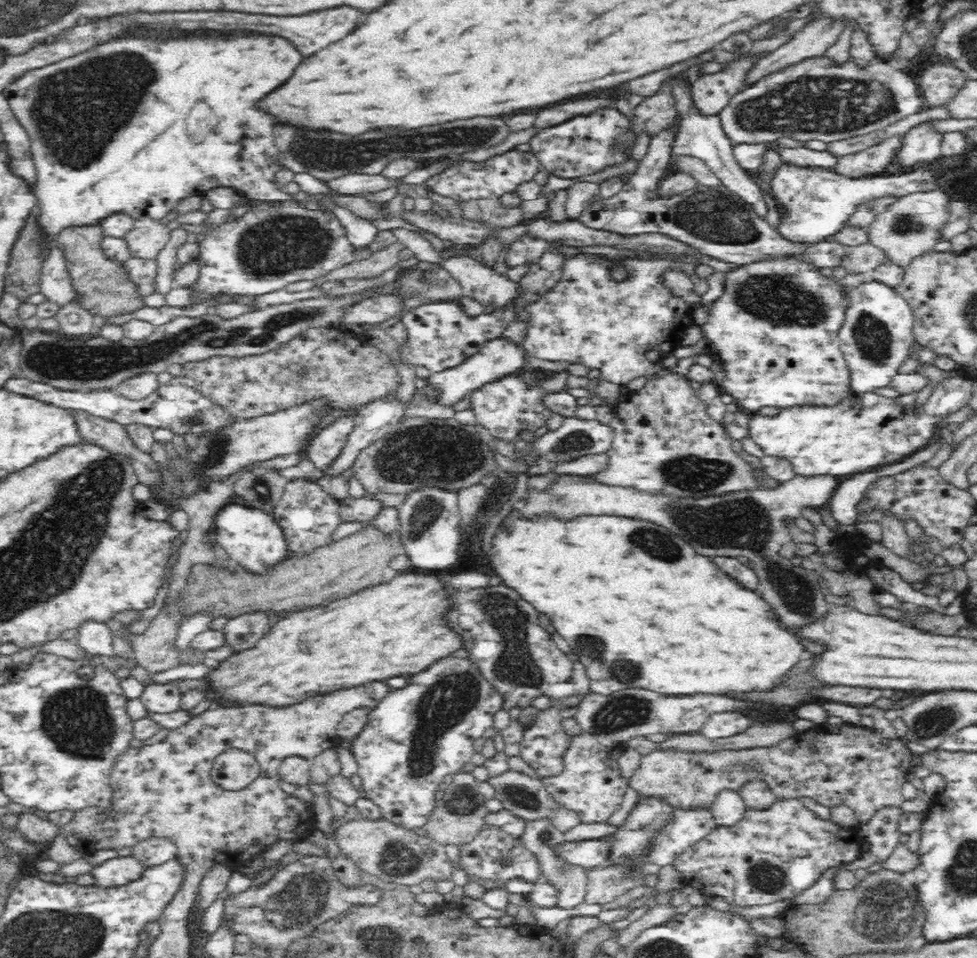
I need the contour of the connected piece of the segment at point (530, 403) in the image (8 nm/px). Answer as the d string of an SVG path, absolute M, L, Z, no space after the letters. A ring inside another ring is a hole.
M527 368L522 370L521 374L506 375L480 386L480 388L471 390L468 393L468 398L470 398L469 408L475 414L476 422L488 429L494 438L502 438L517 444L517 434L523 430L530 431L531 433L536 431L545 425L552 416L552 409L545 403L545 398L551 393L542 386L542 380L550 376L551 373L545 372L545 374L540 374L539 370Z

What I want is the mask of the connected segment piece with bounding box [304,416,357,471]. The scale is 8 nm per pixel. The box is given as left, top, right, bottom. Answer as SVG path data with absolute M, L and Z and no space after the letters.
M352 416L335 420L310 440L309 446L304 450L307 459L314 462L321 471L333 468L338 456L344 452L356 424Z

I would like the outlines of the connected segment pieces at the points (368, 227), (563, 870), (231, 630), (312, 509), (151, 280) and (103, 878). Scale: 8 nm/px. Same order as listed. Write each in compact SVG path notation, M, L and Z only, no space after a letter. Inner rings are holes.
M320 200L318 202L320 208L328 208L334 216L344 225L346 236L350 239L352 246L365 247L372 244L376 234L380 232L376 228L376 224L370 220L358 218L353 212L338 208L335 204L331 204L329 200Z
M528 820L523 824L524 835L520 841L537 858L541 881L551 884L558 891L557 906L562 909L572 910L580 904L587 903L586 892L588 892L589 869L582 865L566 862L566 860L562 860L557 856L556 848L560 848L566 842L564 835L555 827L550 827L548 820Z
M260 609L230 618L223 626L226 646L235 652L252 648L268 630L272 616L272 611Z
M308 479L287 481L280 502L272 510L272 516L276 523L282 527L291 556L297 555L301 558L332 543L332 536L342 522L340 514L338 514L339 502L316 482L308 482Z
M130 257L121 262L123 273L128 281L136 287L136 295L144 298L154 294L156 290L156 265L155 259L138 259Z
M115 857L95 866L90 873L96 877L96 884L103 887L117 887L138 880L144 876L150 866L142 863L138 857Z

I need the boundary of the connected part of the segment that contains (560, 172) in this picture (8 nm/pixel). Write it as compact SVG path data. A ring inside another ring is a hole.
M600 108L586 116L576 116L568 122L542 130L529 140L531 152L540 161L542 169L563 179L592 174L605 166L622 162L626 157L623 152L617 152L613 146L616 136L625 133L629 117L616 108Z

